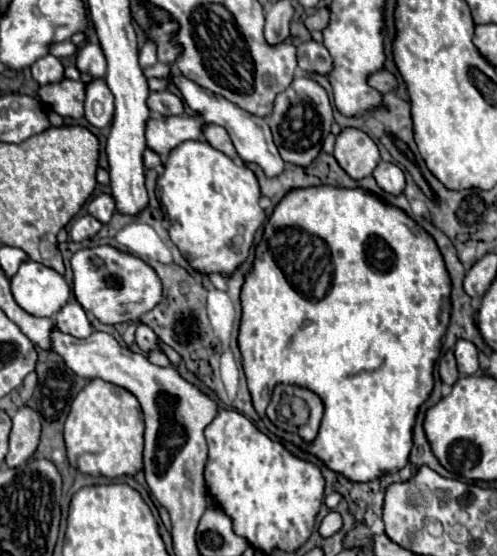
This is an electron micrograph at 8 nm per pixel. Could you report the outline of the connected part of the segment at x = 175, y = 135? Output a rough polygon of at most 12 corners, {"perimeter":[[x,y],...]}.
{"perimeter":[[187,114],[147,120],[147,146],[165,162],[203,122]]}

